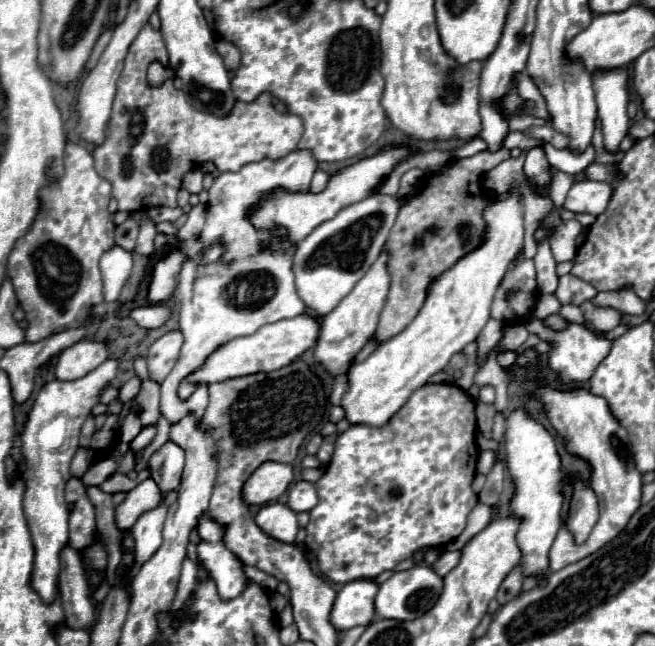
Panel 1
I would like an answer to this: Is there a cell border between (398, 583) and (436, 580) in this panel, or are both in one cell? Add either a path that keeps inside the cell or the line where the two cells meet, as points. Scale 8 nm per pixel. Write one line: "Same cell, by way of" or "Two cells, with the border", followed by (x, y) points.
Same cell, by way of (397, 589), (410, 587)

